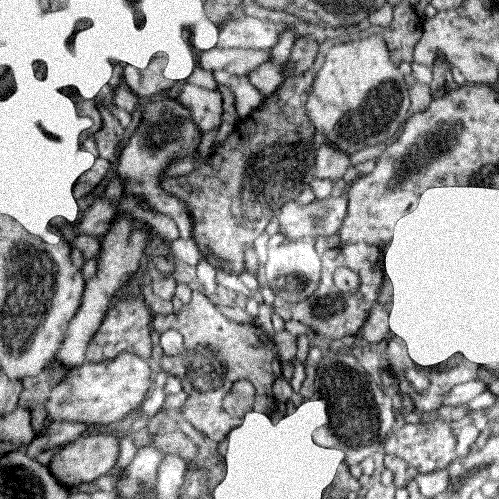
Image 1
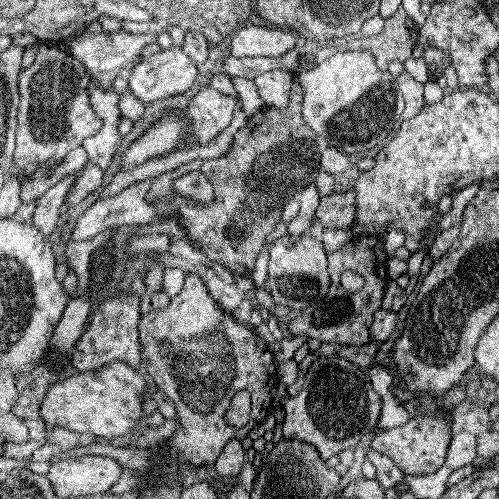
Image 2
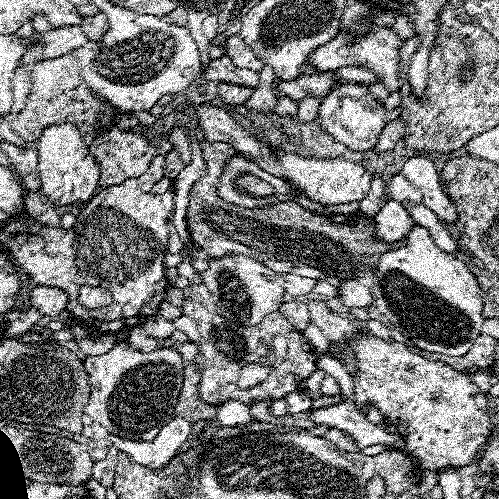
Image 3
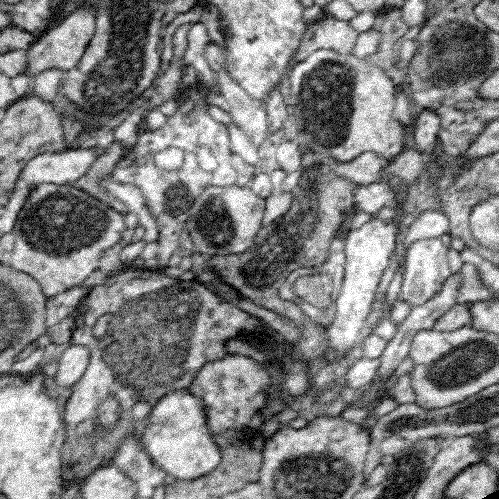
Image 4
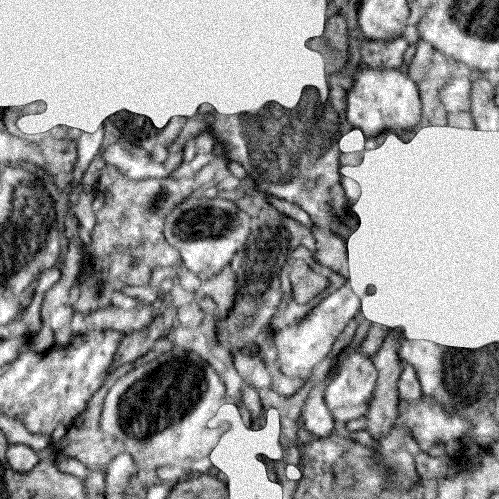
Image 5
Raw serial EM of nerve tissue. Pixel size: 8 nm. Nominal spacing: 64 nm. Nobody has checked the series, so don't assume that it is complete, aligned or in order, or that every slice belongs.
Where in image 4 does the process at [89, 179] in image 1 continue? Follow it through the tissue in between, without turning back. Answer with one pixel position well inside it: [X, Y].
[361, 374]

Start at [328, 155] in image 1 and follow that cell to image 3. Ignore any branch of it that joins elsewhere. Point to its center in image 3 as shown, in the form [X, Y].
[354, 293]

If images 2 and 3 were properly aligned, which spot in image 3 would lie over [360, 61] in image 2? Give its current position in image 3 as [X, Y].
[480, 294]

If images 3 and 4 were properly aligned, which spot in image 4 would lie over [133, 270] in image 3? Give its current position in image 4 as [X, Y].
[147, 303]

